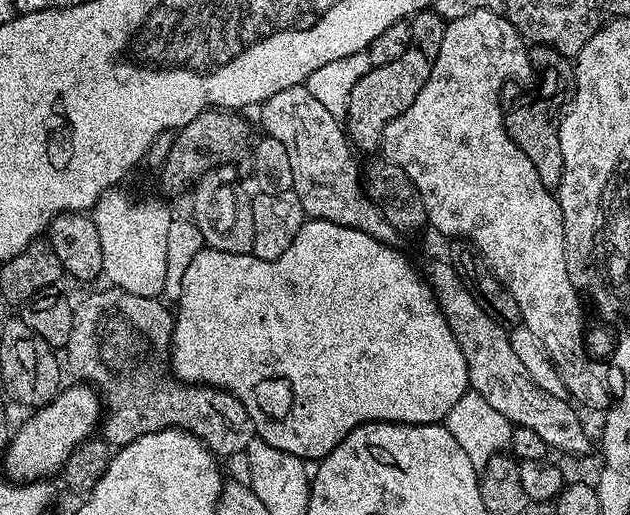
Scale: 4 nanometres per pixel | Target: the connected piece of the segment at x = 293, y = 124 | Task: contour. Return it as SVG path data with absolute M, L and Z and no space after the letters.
M296 84L279 94L271 94L259 105L264 135L278 140L287 150L291 166L291 190L299 198L306 217L326 220L351 230L363 230L371 234L380 244L396 245L399 239L397 229L387 222L380 208L373 203L359 179L357 160L351 141L342 121L331 114L305 84Z

